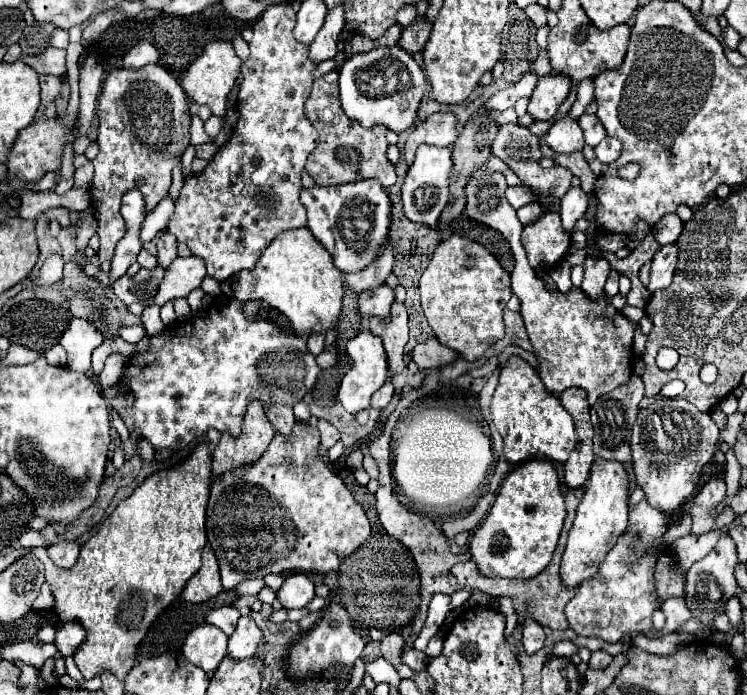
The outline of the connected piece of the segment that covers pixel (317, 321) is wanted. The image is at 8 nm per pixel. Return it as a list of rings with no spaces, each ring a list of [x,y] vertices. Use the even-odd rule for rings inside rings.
[[[307,228],[283,230],[275,240],[261,252],[253,270],[241,270],[221,284],[227,298],[263,300],[269,306],[283,312],[295,332],[327,332],[337,324],[343,300],[343,280],[341,272],[331,262],[331,256],[313,240]]]

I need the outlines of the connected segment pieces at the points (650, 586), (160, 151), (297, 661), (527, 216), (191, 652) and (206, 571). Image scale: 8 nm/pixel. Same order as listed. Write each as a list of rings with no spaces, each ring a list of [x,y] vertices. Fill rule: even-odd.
[[[647,500],[629,506],[629,532],[625,532],[615,548],[603,558],[593,578],[579,584],[577,594],[565,606],[567,620],[579,636],[597,636],[609,644],[621,640],[627,632],[641,632],[649,636],[653,630],[651,616],[667,598],[683,596],[685,578],[675,572],[671,552],[661,552],[655,540],[667,532],[667,516],[655,512]],[[637,536],[639,546],[633,550],[629,544]]]
[[[147,64],[141,70],[113,70],[99,94],[97,100],[97,116],[99,116],[99,154],[93,158],[93,166],[95,166],[95,176],[93,176],[93,184],[89,188],[89,196],[91,196],[91,204],[95,210],[95,218],[97,218],[97,236],[101,240],[101,246],[97,250],[99,260],[111,260],[117,242],[125,236],[127,226],[125,220],[119,212],[121,206],[121,198],[125,192],[137,188],[143,198],[145,198],[145,214],[149,214],[165,196],[167,190],[171,186],[171,172],[177,164],[181,164],[181,156],[185,152],[185,148],[189,146],[189,124],[191,124],[191,116],[189,116],[189,96],[185,94],[183,86],[179,84],[179,80],[169,74],[165,68],[161,68],[159,64]],[[143,178],[145,184],[137,186],[137,180]]]
[[[331,604],[323,610],[323,618],[309,632],[301,634],[301,638],[289,648],[287,670],[289,676],[293,678],[305,678],[305,676],[321,674],[323,670],[327,670],[337,662],[345,666],[353,666],[353,662],[361,656],[363,648],[365,648],[365,640],[359,634],[355,634],[347,612],[339,604]]]
[[[527,204],[527,206],[517,210],[517,216],[519,216],[519,222],[527,226],[527,224],[531,224],[533,220],[537,220],[541,216],[541,206],[539,204]]]
[[[201,624],[193,628],[185,638],[183,654],[191,664],[211,674],[217,670],[217,666],[227,654],[227,636],[211,624]]]
[[[209,546],[203,548],[203,566],[201,570],[187,582],[181,598],[187,602],[205,602],[213,596],[217,596],[223,590],[221,578],[219,578],[219,564]]]

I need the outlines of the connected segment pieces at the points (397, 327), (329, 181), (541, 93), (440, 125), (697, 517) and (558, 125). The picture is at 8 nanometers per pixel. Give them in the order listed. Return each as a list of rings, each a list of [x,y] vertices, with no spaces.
[[[395,302],[391,308],[391,316],[387,320],[369,318],[369,330],[383,340],[391,374],[403,372],[403,368],[405,368],[405,350],[403,348],[409,340],[405,306]]]
[[[333,70],[315,80],[311,96],[305,104],[305,116],[319,130],[321,136],[317,148],[309,154],[305,168],[319,186],[339,186],[365,178],[377,178],[385,188],[389,188],[395,184],[397,176],[395,166],[387,160],[387,128],[361,128],[361,124],[345,116],[337,96],[337,76],[339,74]]]
[[[551,74],[539,78],[527,112],[533,116],[533,120],[549,120],[555,116],[563,100],[567,98],[571,90],[571,80],[561,74]]]
[[[437,112],[433,116],[429,116],[425,122],[417,124],[405,146],[403,146],[403,156],[407,166],[413,164],[415,158],[415,150],[419,144],[433,144],[433,146],[449,146],[457,140],[457,118],[455,114],[445,114],[445,112]]]
[[[711,478],[703,490],[697,492],[695,504],[691,508],[691,516],[693,516],[693,534],[705,534],[713,530],[715,520],[711,518],[713,510],[723,502],[725,498],[725,482],[721,478]]]
[[[561,118],[553,124],[553,128],[545,134],[545,144],[555,154],[571,154],[583,148],[581,128],[573,118]]]

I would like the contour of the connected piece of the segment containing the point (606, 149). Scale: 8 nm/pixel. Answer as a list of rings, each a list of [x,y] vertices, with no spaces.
[[[605,136],[597,146],[595,146],[595,156],[603,162],[603,164],[611,164],[615,158],[619,158],[621,154],[621,142],[615,138]]]

